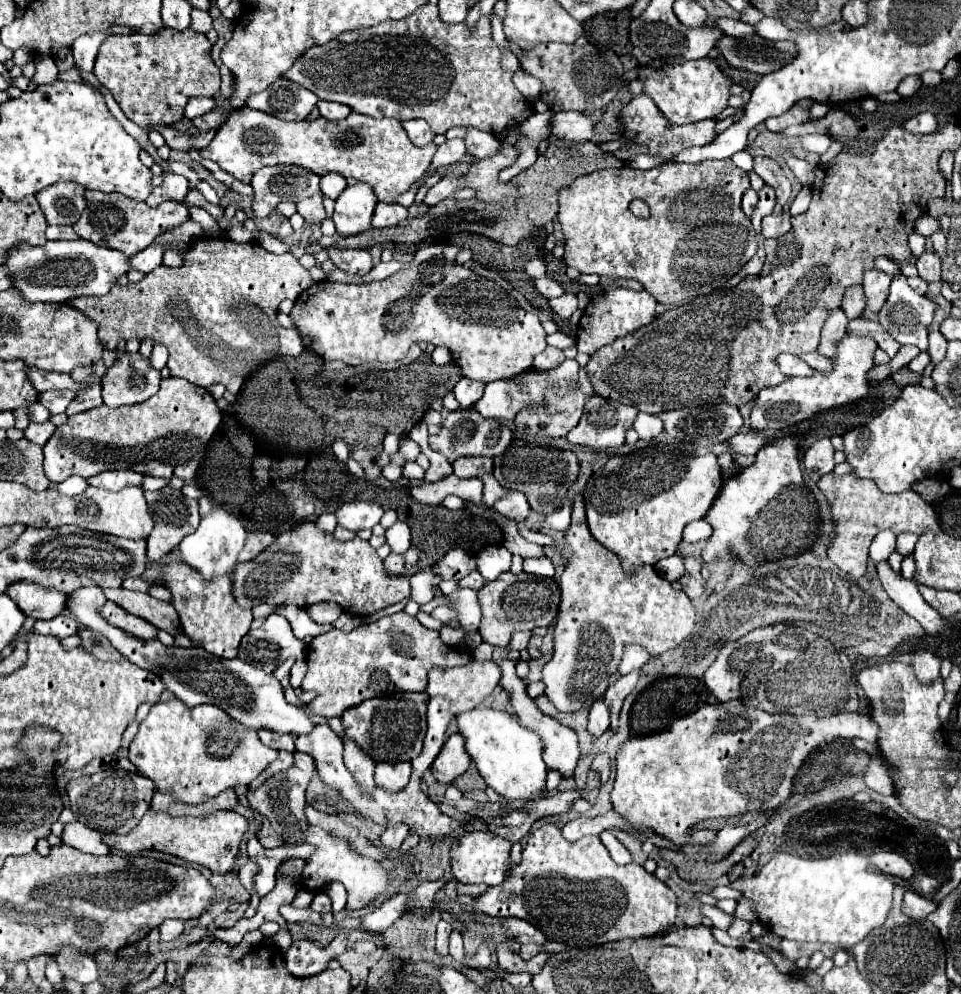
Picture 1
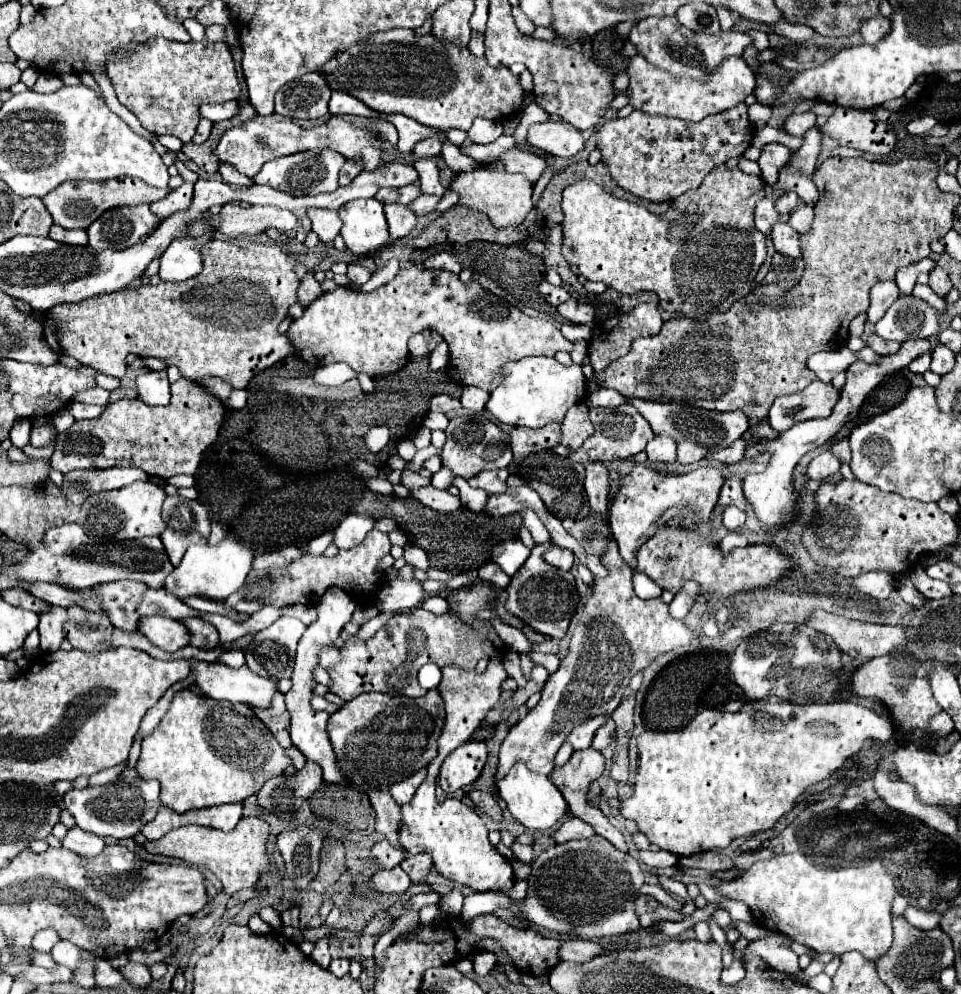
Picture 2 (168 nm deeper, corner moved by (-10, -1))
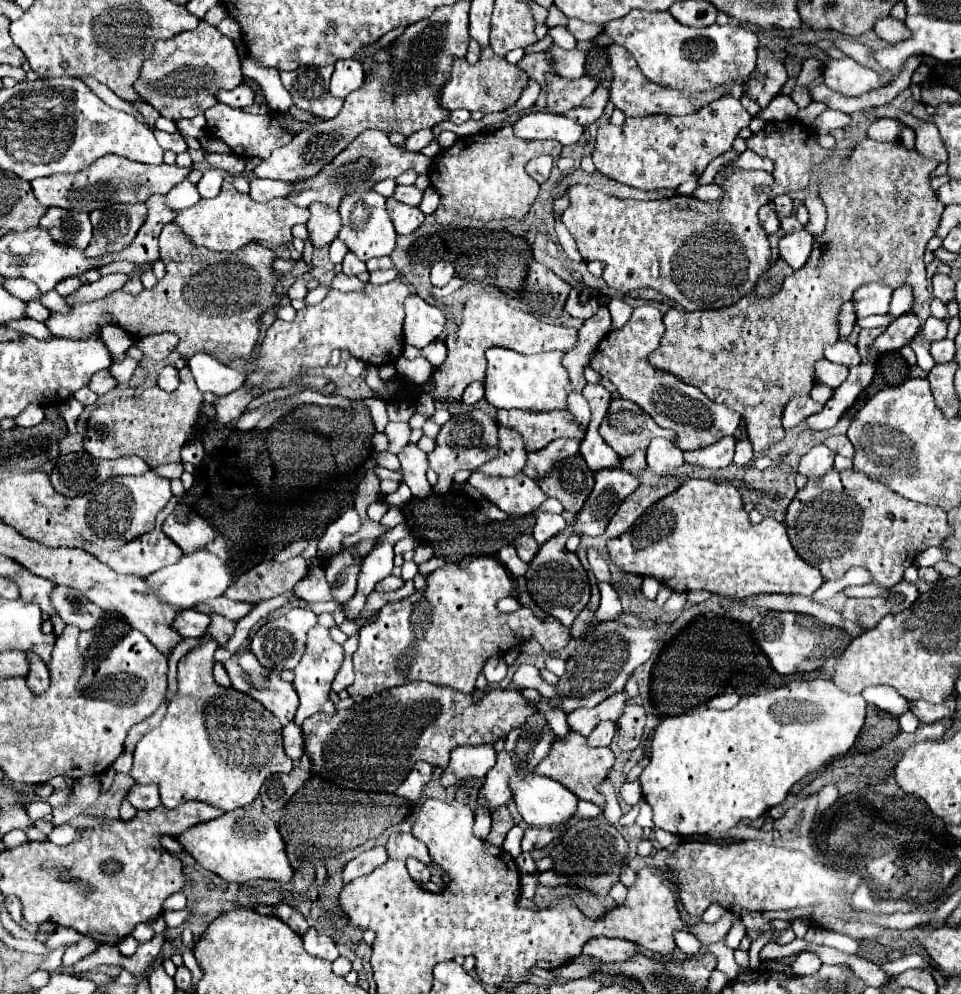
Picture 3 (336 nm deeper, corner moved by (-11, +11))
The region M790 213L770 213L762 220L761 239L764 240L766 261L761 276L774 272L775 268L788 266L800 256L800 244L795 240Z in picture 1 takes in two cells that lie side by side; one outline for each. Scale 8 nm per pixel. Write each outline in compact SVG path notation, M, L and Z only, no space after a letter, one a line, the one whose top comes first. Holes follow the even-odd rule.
M770 213L762 220L761 239L770 239L782 237L788 231L792 230L792 215L790 213Z
M792 230L785 233L782 237L775 239L764 238L763 240L766 261L763 269L760 271L761 276L771 274L777 267L790 265L800 256L800 244L795 240Z

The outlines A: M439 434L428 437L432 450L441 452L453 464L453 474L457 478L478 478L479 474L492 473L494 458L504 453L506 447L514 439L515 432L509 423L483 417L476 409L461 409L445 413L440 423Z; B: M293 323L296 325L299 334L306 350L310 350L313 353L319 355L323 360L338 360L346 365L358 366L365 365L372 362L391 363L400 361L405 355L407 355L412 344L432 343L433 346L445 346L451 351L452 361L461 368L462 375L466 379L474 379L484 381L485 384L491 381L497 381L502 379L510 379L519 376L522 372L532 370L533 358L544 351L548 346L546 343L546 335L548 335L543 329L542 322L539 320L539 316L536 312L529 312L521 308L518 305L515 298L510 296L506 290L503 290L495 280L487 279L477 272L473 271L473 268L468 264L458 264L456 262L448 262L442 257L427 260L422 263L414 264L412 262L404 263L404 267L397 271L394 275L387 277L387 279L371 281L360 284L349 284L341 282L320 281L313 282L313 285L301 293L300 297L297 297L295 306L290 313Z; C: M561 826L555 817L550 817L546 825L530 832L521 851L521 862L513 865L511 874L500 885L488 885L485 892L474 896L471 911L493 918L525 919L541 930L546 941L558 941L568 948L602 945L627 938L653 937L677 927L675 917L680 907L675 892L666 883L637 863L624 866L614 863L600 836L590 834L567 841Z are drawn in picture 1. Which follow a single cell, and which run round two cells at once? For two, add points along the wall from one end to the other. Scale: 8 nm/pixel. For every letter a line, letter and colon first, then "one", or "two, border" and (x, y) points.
A: two, border (493, 458), (491, 456), (466, 455), (459, 456), (453, 463)
B: one
C: one

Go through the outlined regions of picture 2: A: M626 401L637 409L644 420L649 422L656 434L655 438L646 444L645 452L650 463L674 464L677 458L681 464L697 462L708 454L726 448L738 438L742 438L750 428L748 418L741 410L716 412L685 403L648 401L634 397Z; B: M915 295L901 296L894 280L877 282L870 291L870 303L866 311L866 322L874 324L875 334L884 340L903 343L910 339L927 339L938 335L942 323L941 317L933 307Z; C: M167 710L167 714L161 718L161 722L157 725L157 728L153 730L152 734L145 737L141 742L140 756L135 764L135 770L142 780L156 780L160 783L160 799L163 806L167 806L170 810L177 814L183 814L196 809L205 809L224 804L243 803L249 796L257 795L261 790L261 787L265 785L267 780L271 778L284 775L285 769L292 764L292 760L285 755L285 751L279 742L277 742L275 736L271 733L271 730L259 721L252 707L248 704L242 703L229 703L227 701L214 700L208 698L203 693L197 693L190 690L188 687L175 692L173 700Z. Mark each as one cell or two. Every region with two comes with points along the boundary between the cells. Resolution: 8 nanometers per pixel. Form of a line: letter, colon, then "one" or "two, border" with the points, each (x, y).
A: two, border (656, 435), (666, 434), (669, 436), (675, 444), (678, 457)
B: two, border (899, 295), (886, 310), (875, 324)
C: one

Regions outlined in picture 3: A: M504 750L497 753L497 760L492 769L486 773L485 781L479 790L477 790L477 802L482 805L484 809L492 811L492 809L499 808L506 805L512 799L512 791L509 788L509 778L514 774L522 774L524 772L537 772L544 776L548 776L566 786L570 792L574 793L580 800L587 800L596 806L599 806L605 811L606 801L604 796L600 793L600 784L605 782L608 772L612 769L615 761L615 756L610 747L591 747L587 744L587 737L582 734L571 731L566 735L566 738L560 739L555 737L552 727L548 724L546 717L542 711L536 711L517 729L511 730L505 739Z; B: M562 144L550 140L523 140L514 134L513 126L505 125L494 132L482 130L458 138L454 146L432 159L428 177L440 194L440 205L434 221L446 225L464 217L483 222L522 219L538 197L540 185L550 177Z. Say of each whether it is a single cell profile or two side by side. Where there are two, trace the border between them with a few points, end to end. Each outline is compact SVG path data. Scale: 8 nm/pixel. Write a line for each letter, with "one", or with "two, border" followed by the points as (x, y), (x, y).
A: two, border (555, 737), (547, 755), (535, 766), (534, 770)
B: two, border (555, 158), (549, 154), (537, 155), (524, 166), (525, 171), (539, 185)

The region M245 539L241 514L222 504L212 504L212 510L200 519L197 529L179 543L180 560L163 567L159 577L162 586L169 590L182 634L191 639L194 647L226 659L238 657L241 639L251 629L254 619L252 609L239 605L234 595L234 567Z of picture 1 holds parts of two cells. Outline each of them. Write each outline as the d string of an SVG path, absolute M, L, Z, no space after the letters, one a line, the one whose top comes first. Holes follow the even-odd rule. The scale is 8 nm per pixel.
M212 504L212 510L200 519L199 526L178 545L180 560L197 569L205 580L225 575L238 564L238 556L244 547L246 530L241 514L222 504Z
M185 560L173 561L163 567L159 579L162 586L169 590L171 605L177 610L182 634L187 635L194 647L203 648L209 654L233 659L238 657L241 639L251 629L254 617L252 609L244 608L234 595L234 568L227 574L205 580L197 569L186 565Z

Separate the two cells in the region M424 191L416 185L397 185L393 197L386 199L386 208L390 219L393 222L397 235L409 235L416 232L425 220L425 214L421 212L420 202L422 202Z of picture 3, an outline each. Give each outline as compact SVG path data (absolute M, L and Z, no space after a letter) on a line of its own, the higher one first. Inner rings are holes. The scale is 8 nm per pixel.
M397 185L393 198L396 198L397 202L417 207L422 202L423 194L424 191L416 185Z
M393 197L386 199L386 208L397 235L409 235L416 232L425 220L425 214L420 208L397 202Z

